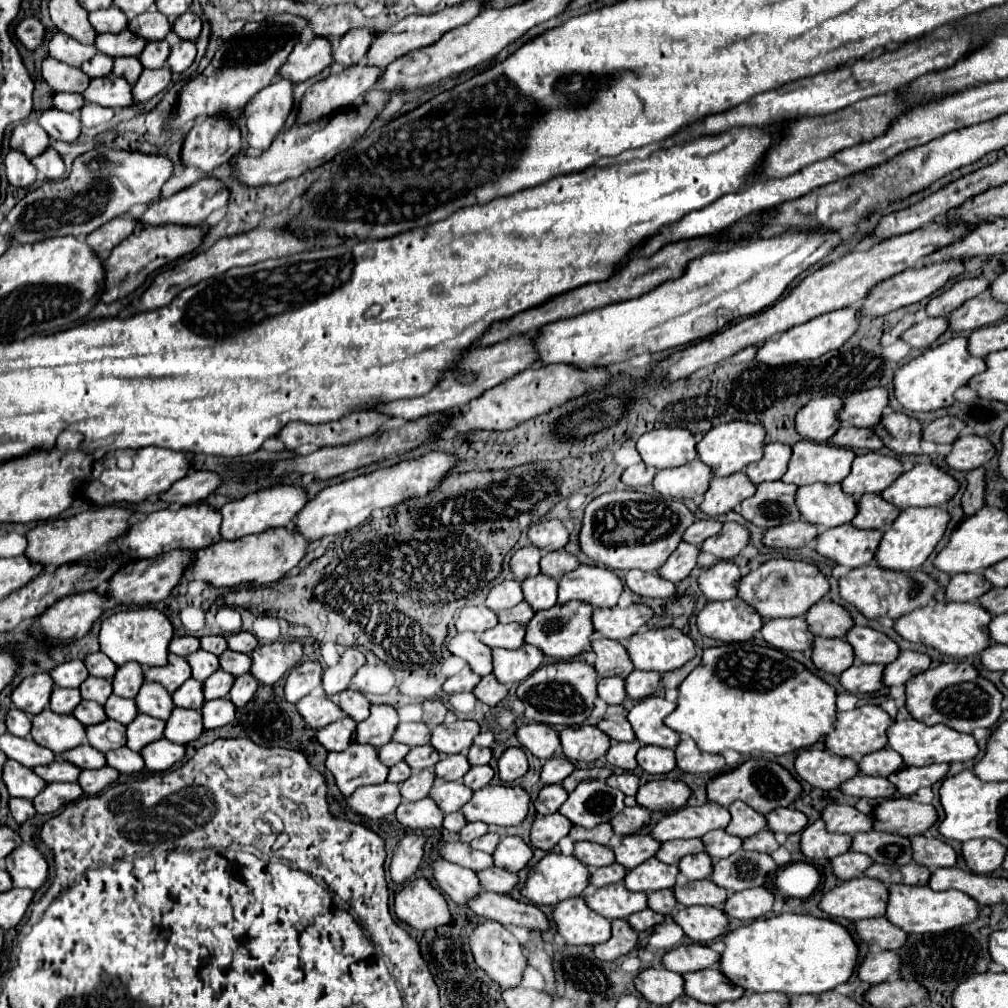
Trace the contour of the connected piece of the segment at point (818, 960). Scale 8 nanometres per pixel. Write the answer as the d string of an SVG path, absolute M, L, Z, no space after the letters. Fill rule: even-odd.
M781 913L763 919L755 919L749 925L743 925L723 937L725 951L721 953L721 973L733 983L743 987L749 993L755 991L777 991L785 995L803 995L803 993L825 993L841 983L845 983L855 965L857 965L857 943L847 933L845 927L829 919L819 919L799 913Z

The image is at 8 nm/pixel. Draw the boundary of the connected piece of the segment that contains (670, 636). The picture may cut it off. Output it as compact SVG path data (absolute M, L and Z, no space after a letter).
M649 629L629 637L627 655L635 669L667 673L695 657L693 641L679 629Z

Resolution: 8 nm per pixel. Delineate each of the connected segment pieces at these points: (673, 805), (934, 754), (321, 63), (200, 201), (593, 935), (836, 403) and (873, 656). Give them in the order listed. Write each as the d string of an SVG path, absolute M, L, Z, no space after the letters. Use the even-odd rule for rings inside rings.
M657 779L641 785L635 799L637 805L647 807L649 811L675 811L679 807L685 807L689 795L691 789L685 783L671 779Z
M905 719L905 721L895 721L887 729L887 747L897 751L903 757L903 763L909 767L923 767L923 765L933 765L933 763L955 763L955 761L969 761L977 755L979 747L973 739L973 735L959 733L955 729L949 729L947 725L933 725L927 727L915 719Z
M315 37L311 41L301 41L283 63L283 69L279 69L279 77L287 77L287 81L299 85L329 67L331 59L333 47L327 39Z
M203 177L199 179L197 183L193 183L191 187L185 187L181 189L179 193L167 197L167 199L161 199L157 203L151 203L147 207L147 211L139 217L141 225L147 227L147 225L167 225L167 223L173 223L173 225L193 225L193 227L199 227L199 225L205 225L207 217L215 211L215 209L221 209L227 205L227 189L223 187L221 181L213 179L213 177Z
M583 897L561 901L553 909L553 921L565 945L597 945L611 937L609 921L591 911Z
M835 395L809 401L797 413L795 431L807 441L815 441L815 443L829 441L833 433L839 429L839 421L835 415L841 409L841 405L843 401Z
M851 627L847 633L847 643L851 643L855 659L861 663L887 665L899 655L899 647L887 635L871 627Z

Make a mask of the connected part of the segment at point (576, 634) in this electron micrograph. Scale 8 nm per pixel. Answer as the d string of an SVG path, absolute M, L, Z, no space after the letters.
M571 601L567 605L555 605L553 609L547 609L547 611L537 611L535 617L525 625L523 641L541 649L543 655L549 655L561 661L573 659L591 645L589 641L589 635L593 633L591 613L593 613L593 607L583 605L581 601Z

